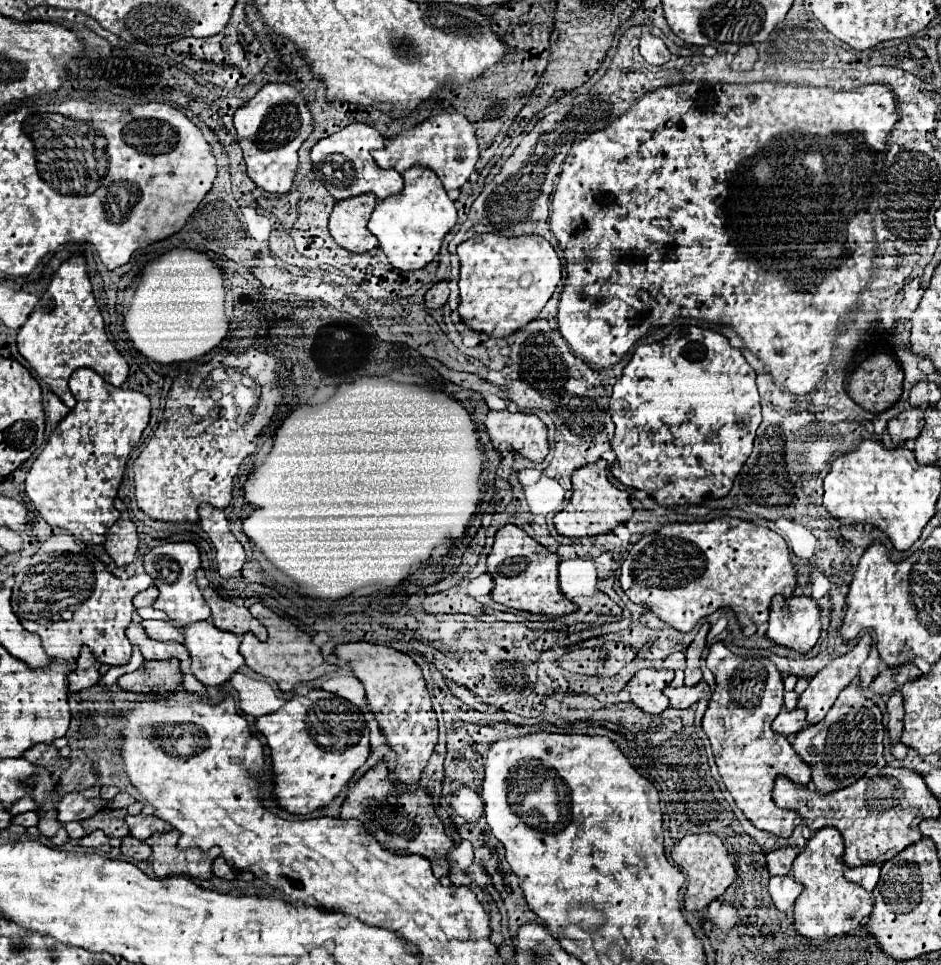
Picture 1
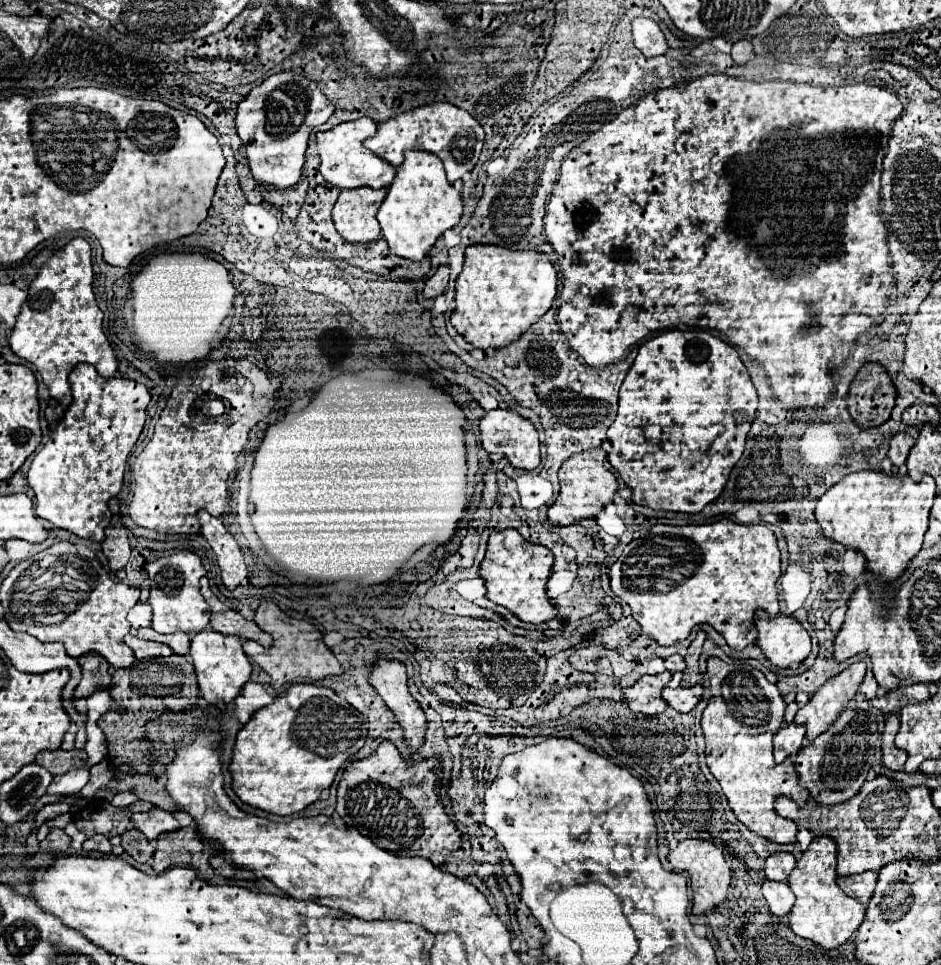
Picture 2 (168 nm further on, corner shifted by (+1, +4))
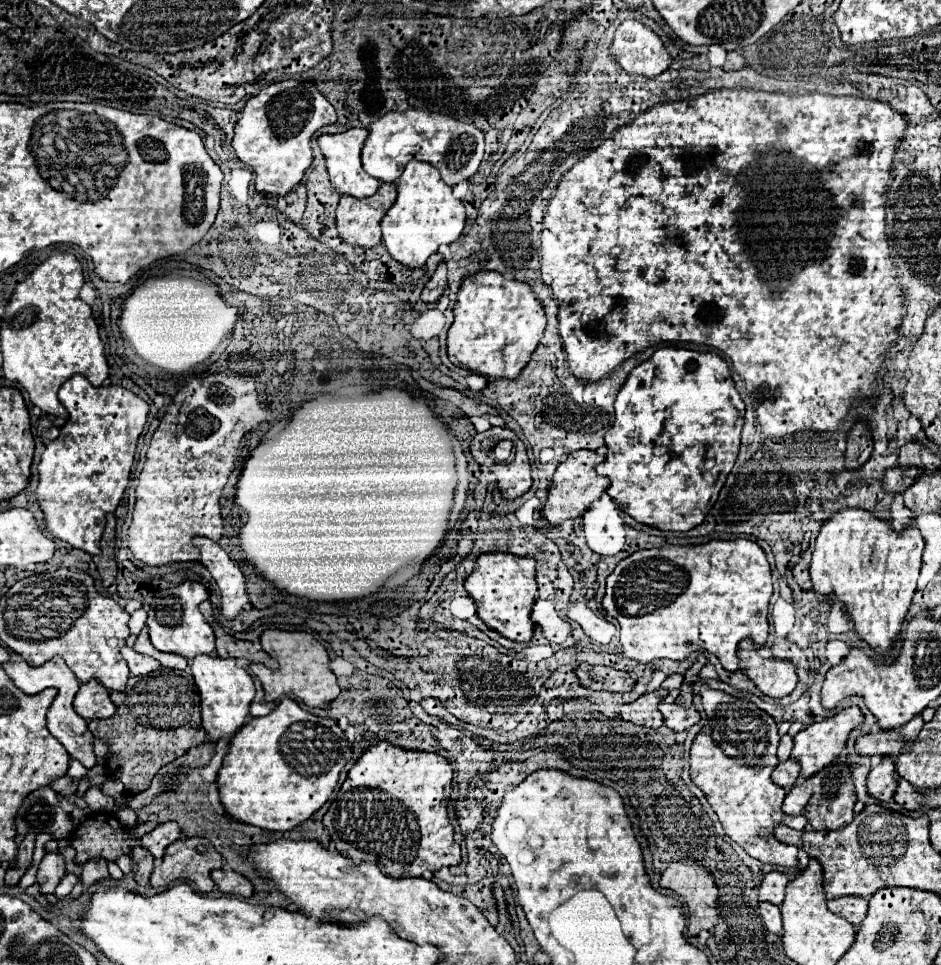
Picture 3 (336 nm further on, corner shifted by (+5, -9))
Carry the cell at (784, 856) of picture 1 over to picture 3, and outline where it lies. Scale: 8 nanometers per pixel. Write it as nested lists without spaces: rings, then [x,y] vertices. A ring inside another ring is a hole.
[[[770,872],[764,876],[760,888],[758,888],[758,900],[760,902],[770,902],[780,906],[784,900],[784,888],[788,884],[786,874],[782,872]]]

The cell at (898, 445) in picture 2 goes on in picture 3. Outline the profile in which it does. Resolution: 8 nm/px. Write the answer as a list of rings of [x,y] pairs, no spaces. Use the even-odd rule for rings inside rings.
[[[892,468],[884,474],[884,490],[890,494],[904,494],[920,476],[918,468]]]

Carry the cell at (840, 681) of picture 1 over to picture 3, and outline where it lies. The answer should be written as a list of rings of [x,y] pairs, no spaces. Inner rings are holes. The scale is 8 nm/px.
[[[852,706],[852,708],[846,708],[846,710],[842,710],[840,714],[836,714],[832,718],[816,722],[816,724],[808,726],[806,730],[798,732],[798,736],[794,738],[792,760],[796,760],[800,764],[800,768],[802,768],[800,776],[802,778],[814,776],[816,772],[820,772],[820,768],[826,768],[828,764],[834,764],[840,758],[840,754],[842,754],[842,750],[844,750],[844,746],[848,742],[850,732],[856,730],[856,728],[860,728],[862,722],[864,722],[864,716],[862,716],[860,708]]]

